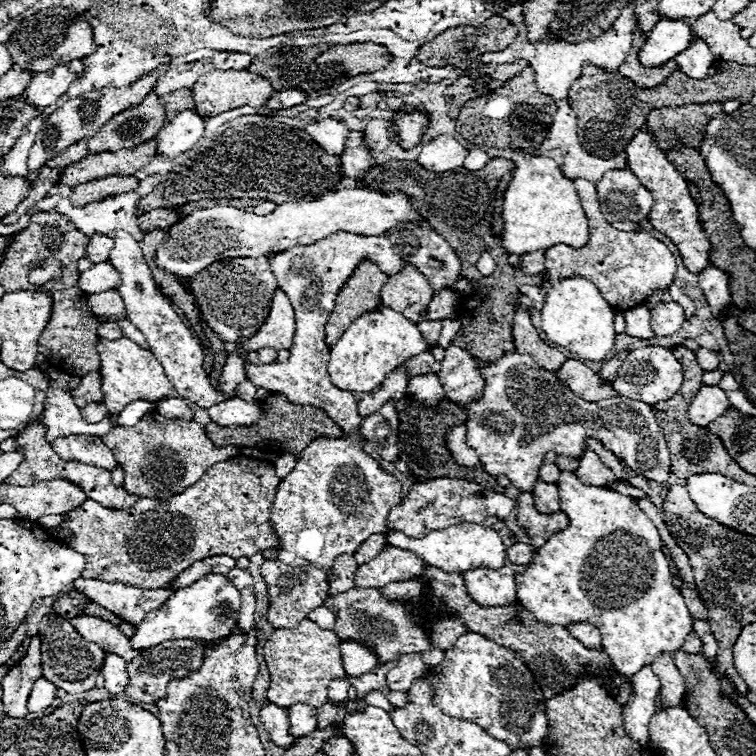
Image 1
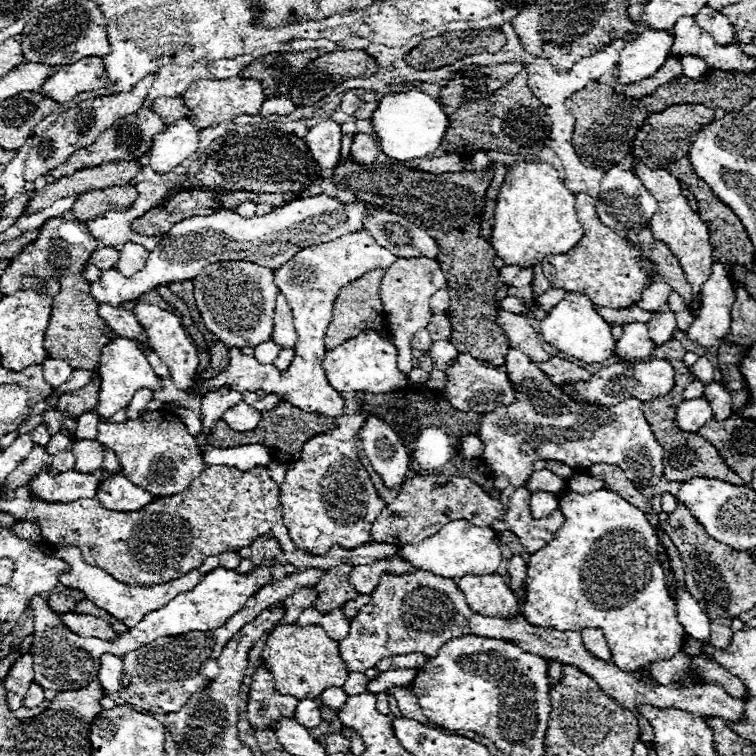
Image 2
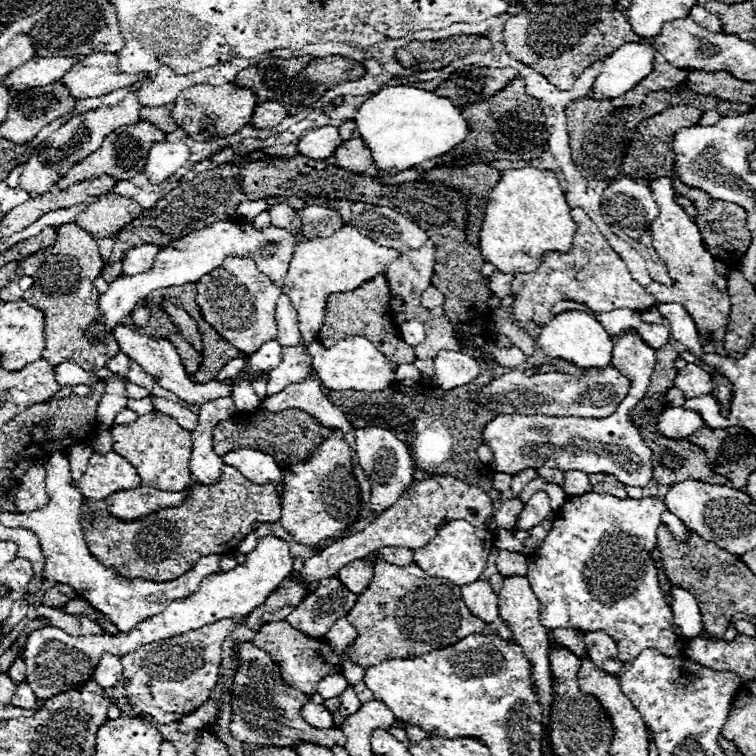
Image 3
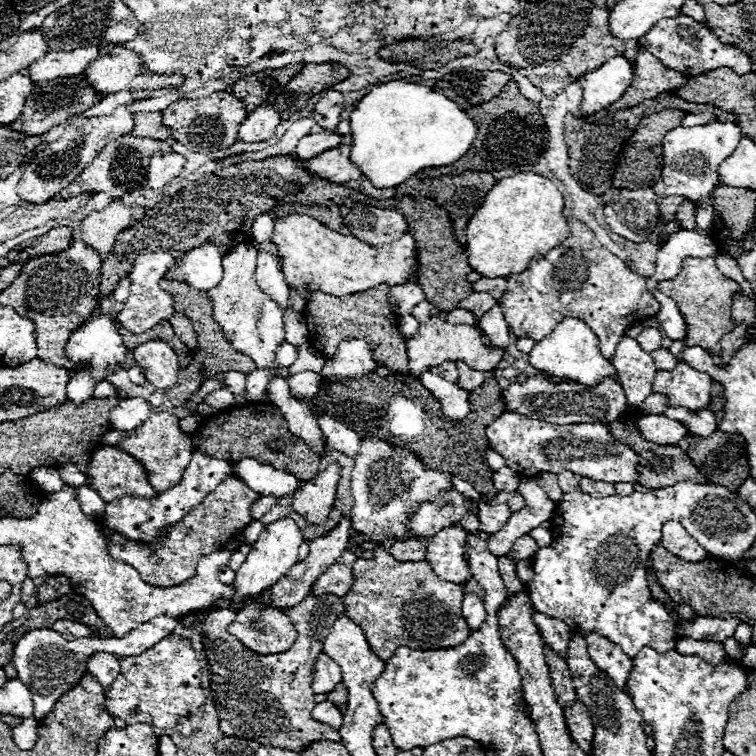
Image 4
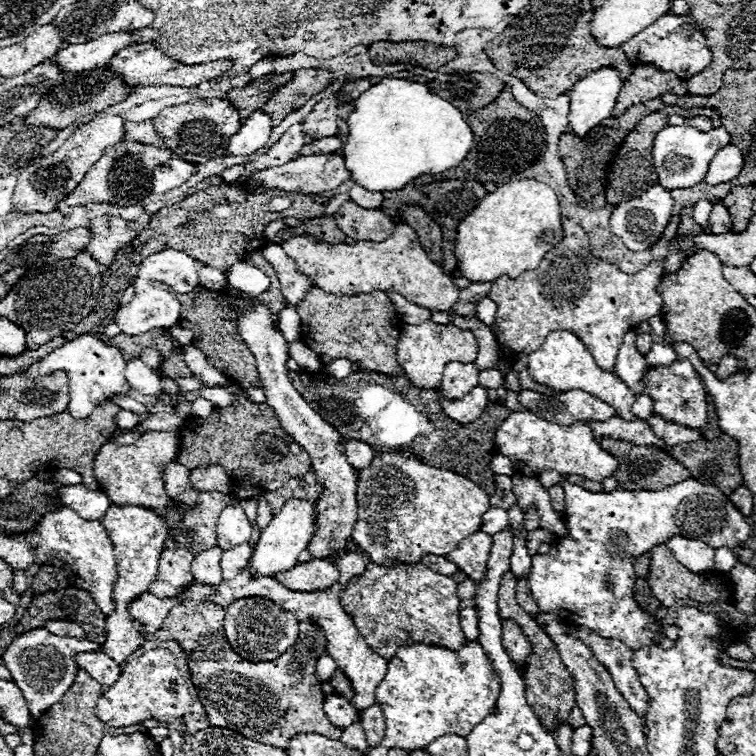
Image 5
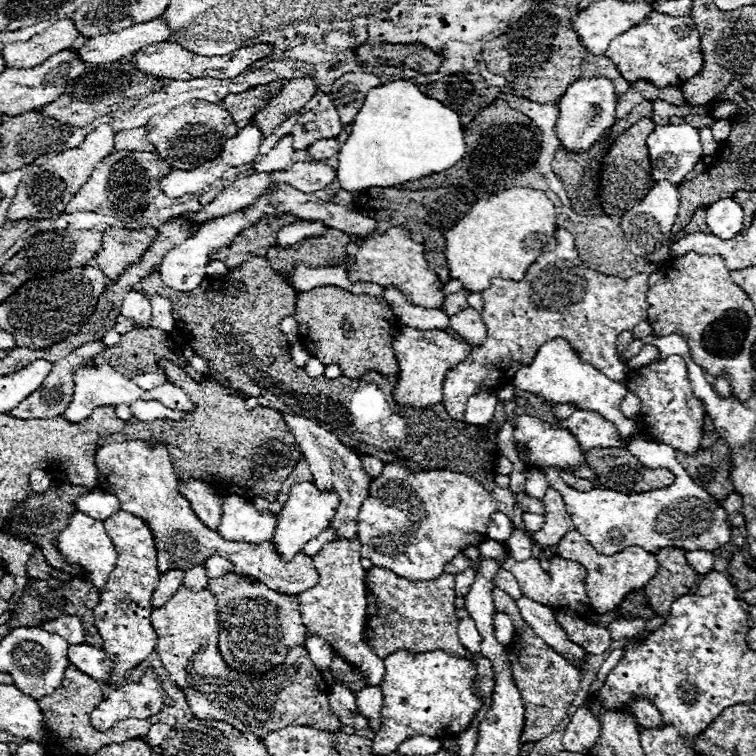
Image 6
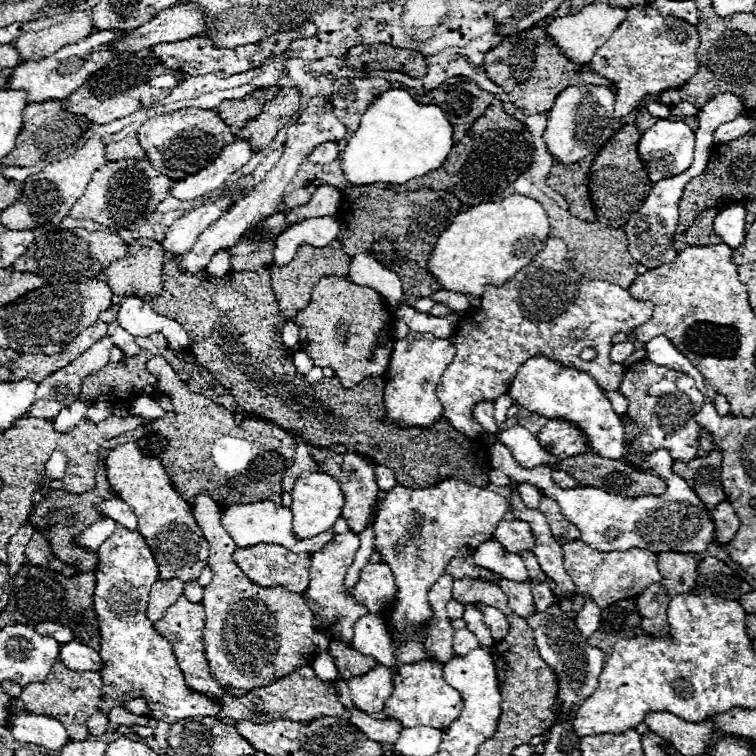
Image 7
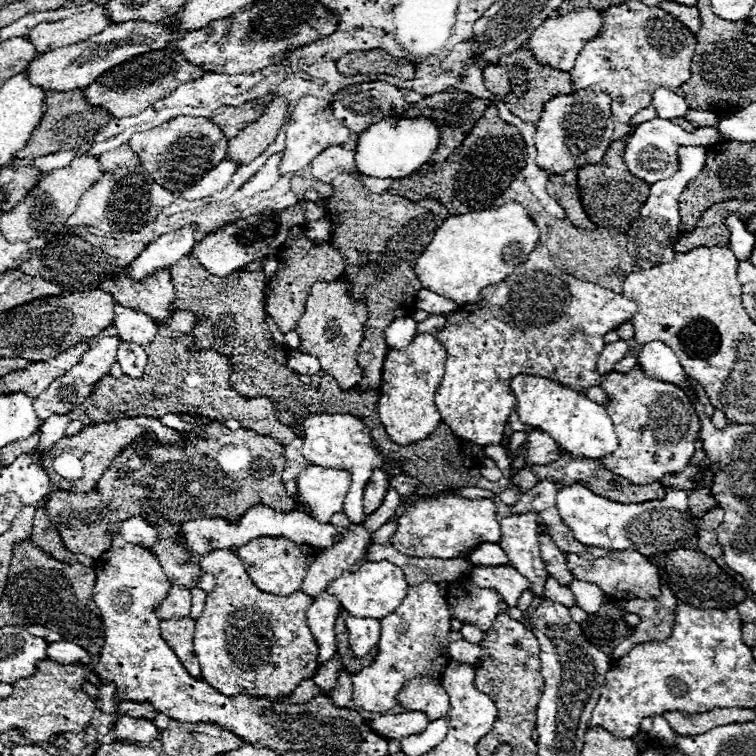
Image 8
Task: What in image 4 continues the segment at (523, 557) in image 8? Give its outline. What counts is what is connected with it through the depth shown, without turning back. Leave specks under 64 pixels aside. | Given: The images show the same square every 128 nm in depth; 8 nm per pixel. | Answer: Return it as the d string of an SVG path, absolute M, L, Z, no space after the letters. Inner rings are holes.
M560 472L558 474L558 480L560 480L560 488L562 492L574 492L576 488L580 488L580 474L574 474L574 472ZM482 504L480 514L478 514L478 522L480 522L478 530L486 532L486 534L494 534L504 526L504 522L508 522L510 514L512 514L512 510L508 504L498 504L498 506Z

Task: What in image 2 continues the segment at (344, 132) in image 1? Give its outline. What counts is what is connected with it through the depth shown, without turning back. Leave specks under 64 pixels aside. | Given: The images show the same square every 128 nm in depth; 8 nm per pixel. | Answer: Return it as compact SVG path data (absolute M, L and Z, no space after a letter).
M330 118L316 124L306 134L306 144L321 167L322 183L320 185L324 194L302 198L302 200L292 200L292 202L288 202L280 208L274 208L274 210L268 204L259 204L256 210L258 216L252 216L252 218L244 218L238 212L228 210L228 208L222 208L210 216L186 218L186 220L174 224L168 230L168 234L164 234L160 238L160 242L154 248L154 254L150 254L150 258L148 258L148 264L144 266L144 270L140 270L132 278L124 278L118 270L114 270L114 264L118 260L118 250L114 246L98 246L92 252L90 262L104 272L100 272L100 280L90 282L90 292L92 292L94 300L108 302L108 304L130 302L130 300L142 296L144 292L158 288L158 284L192 280L194 276L200 274L200 270L204 266L208 266L212 262L224 262L224 260L248 260L248 262L264 264L266 268L276 270L276 268L280 268L280 264L288 262L298 250L302 250L306 246L324 244L324 242L334 240L342 234L364 230L364 218L372 216L378 210L378 206L356 200L351 191L340 189L332 182L332 172L340 162L340 140L342 140L340 124Z

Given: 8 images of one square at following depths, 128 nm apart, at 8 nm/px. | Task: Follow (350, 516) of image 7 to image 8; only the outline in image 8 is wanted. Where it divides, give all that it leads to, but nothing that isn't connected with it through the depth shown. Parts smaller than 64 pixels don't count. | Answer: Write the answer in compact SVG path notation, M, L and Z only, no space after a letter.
M372 470L372 476L370 476L370 482L368 486L364 488L364 498L362 498L362 504L364 504L364 514L372 514L384 500L388 492L388 478L386 474L380 474L380 470Z

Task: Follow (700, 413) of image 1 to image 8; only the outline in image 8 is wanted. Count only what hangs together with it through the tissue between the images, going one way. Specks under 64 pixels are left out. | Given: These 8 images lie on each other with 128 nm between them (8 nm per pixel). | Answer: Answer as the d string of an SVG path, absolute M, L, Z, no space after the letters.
M530 430L528 442L526 442L526 462L532 464L550 464L552 460L558 460L562 456L560 446L556 440L542 432L542 430Z

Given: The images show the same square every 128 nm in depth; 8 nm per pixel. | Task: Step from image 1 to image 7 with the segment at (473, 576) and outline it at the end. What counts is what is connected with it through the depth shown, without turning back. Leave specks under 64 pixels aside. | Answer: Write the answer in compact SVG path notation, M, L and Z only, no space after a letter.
M466 626L460 628L460 630L456 630L456 634L454 634L454 652L458 652L458 656L464 656L472 648L478 648L478 646L480 646L478 638Z

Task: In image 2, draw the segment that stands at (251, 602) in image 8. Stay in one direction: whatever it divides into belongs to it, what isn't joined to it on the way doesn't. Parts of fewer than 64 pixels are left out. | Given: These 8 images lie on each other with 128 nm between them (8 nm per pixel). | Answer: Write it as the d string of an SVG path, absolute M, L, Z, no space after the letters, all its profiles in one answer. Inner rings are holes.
M166 410L144 412L144 416L120 424L100 422L96 440L118 456L124 476L130 482L160 498L186 490L190 482L206 468L196 438L176 414ZM274 626L264 644L262 660L274 678L276 692L296 696L298 700L314 700L328 686L344 686L348 678L348 670L340 658L338 640L326 636L320 626Z

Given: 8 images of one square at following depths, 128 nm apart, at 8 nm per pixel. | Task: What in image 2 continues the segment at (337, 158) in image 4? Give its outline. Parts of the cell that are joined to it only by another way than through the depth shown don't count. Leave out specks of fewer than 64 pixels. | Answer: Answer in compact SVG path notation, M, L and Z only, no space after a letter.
M376 132L356 134L352 142L352 160L356 164L372 164L376 162L378 154L380 154L380 142L376 138Z

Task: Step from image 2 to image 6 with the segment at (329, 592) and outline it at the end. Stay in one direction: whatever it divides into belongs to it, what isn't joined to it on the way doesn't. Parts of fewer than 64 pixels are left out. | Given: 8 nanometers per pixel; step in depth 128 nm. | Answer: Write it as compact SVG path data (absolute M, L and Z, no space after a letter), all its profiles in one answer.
M182 586L164 608L154 608L150 618L158 634L156 652L172 682L186 694L196 718L224 720L236 730L254 732L260 738L286 726L312 726L326 732L340 730L340 722L328 708L330 686L322 680L322 672L312 664L304 644L292 648L286 662L270 672L240 674L226 666L218 650L218 604L208 588L192 592Z

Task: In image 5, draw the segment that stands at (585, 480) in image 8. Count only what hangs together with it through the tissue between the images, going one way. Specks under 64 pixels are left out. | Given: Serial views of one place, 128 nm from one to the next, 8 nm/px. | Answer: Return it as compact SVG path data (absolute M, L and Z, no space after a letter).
M602 438L604 448L608 448L618 460L620 460L620 470L614 474L614 478L620 482L620 488L624 490L644 490L644 488L666 488L676 482L692 478L690 470L684 468L676 458L670 456L670 452L664 452L660 448L652 446L634 446L630 442L614 440L614 438Z

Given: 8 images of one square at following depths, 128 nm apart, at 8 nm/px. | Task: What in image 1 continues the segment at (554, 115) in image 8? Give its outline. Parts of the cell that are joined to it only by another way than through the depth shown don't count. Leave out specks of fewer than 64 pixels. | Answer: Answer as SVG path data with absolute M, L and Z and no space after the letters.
M660 20L640 50L644 66L660 66L684 52L692 42L692 26L688 20Z

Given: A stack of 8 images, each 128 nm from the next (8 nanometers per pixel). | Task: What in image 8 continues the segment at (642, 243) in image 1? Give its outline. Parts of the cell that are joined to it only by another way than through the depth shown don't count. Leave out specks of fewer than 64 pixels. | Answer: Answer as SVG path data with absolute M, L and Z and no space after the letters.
M540 244L540 246L536 246L536 248L532 250L532 254L528 256L528 260L526 260L512 276L508 276L506 280L502 280L502 282L498 282L498 284L486 286L486 288L482 290L482 300L480 300L478 304L466 304L466 306L462 306L462 308L456 312L452 312L452 314L448 316L448 322L446 322L444 330L436 334L436 338L442 340L442 344L444 344L446 352L448 352L448 356L446 356L446 372L444 372L444 376L442 376L442 382L440 382L440 386L438 386L438 392L436 392L434 400L436 400L438 412L440 412L440 416L442 416L442 422L446 422L446 424L452 428L452 432L456 432L456 436L466 438L466 440L470 440L470 442L474 442L474 444L478 444L478 446L490 446L490 444L500 444L500 442L502 442L504 424L508 422L510 412L514 410L514 394L510 394L510 378L512 378L516 372L532 372L532 374L552 376L554 380L560 380L562 384L568 384L570 388L576 388L578 392L584 392L584 390L590 388L590 386L602 386L606 374L600 374L600 372L596 370L596 360L598 360L598 354L602 352L602 348L606 346L604 336L606 336L608 332L616 330L620 324L630 322L632 316L638 312L638 306L636 306L636 302L624 298L622 294L616 294L616 292L612 292L612 290L608 290L608 288L602 288L602 286L598 286L598 284L584 282L584 280L576 280L574 276L568 276L568 280L564 280L564 278L566 278L564 270L560 270L558 266L554 266L554 260L552 260L552 254L550 254L548 246Z

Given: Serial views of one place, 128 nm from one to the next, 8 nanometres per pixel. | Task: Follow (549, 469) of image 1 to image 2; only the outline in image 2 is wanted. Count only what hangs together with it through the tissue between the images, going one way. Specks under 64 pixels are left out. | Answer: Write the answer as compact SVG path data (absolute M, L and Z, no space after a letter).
M544 468L544 470L538 470L538 472L532 474L532 478L528 480L526 488L530 492L546 490L546 492L556 492L556 496L560 496L560 492L566 488L566 482L560 476L556 476L554 472L550 472L550 470Z

